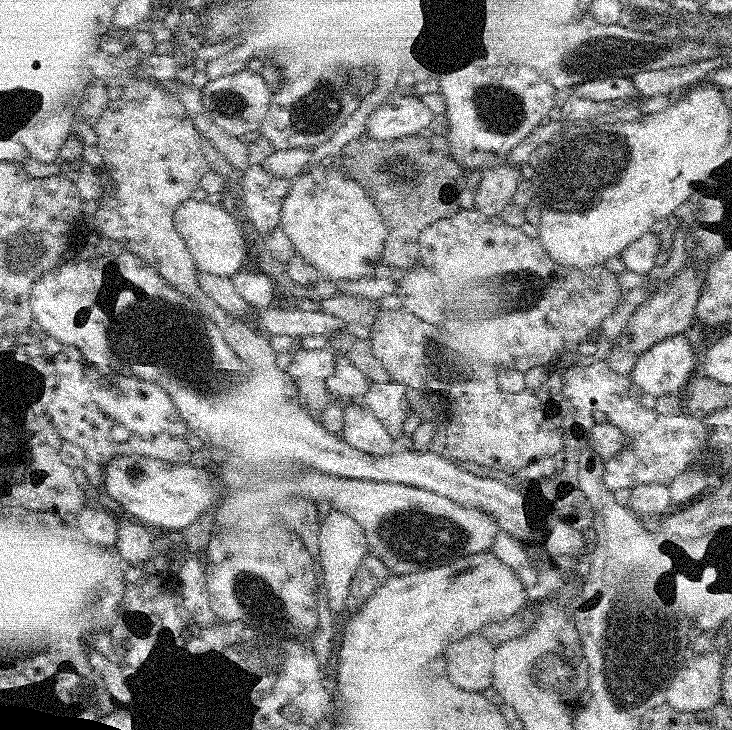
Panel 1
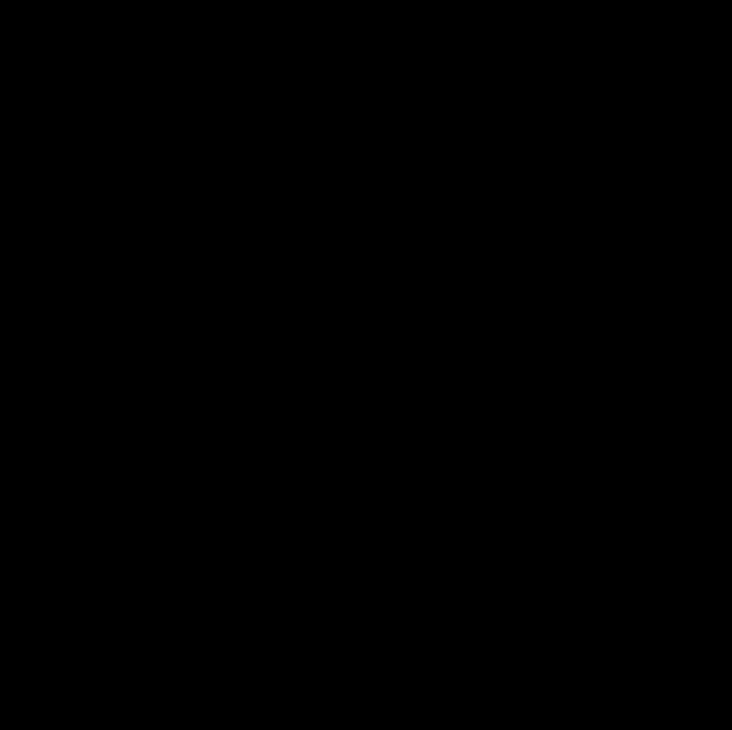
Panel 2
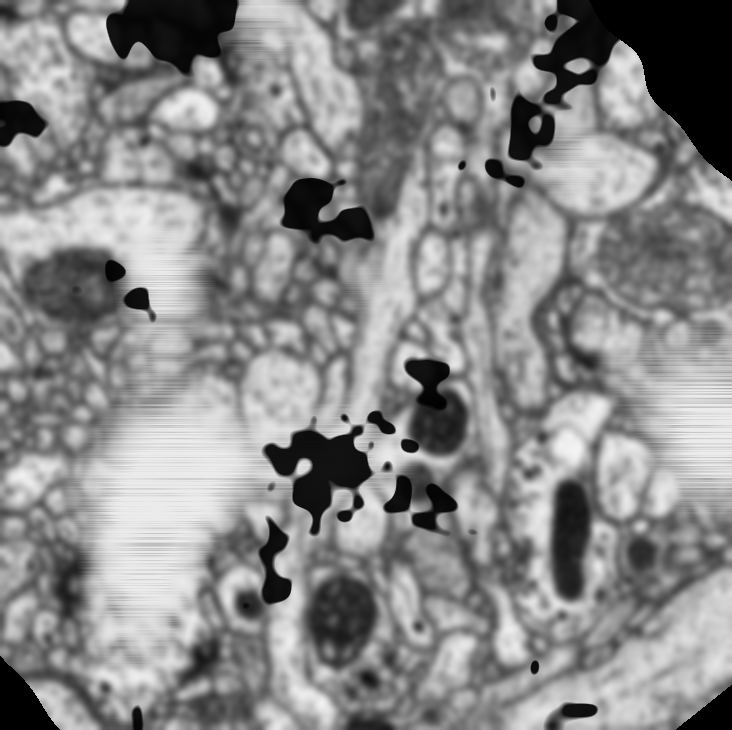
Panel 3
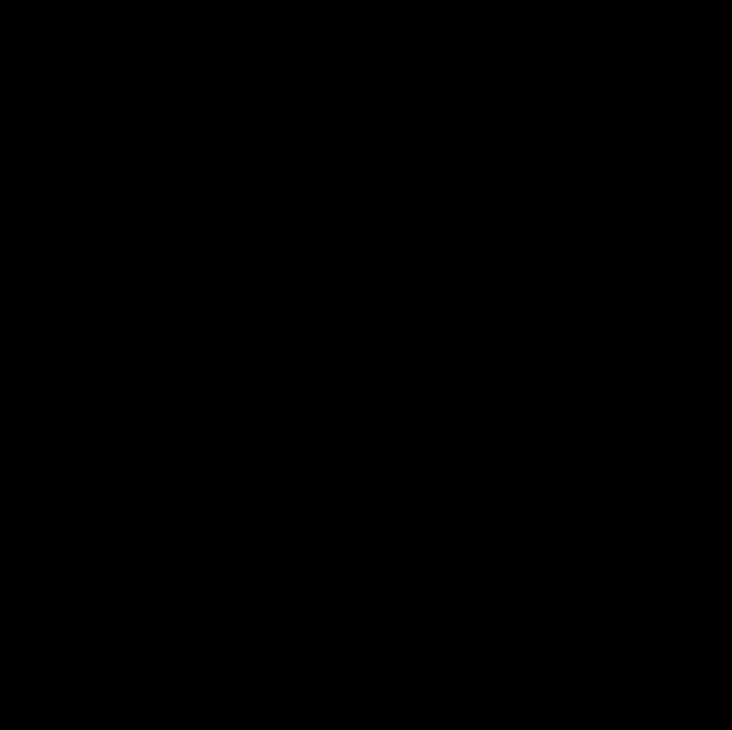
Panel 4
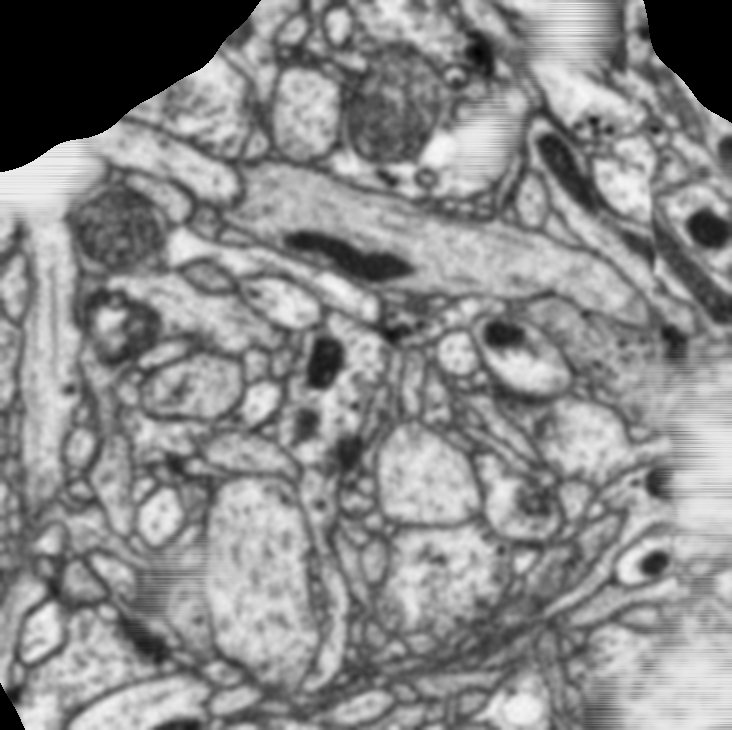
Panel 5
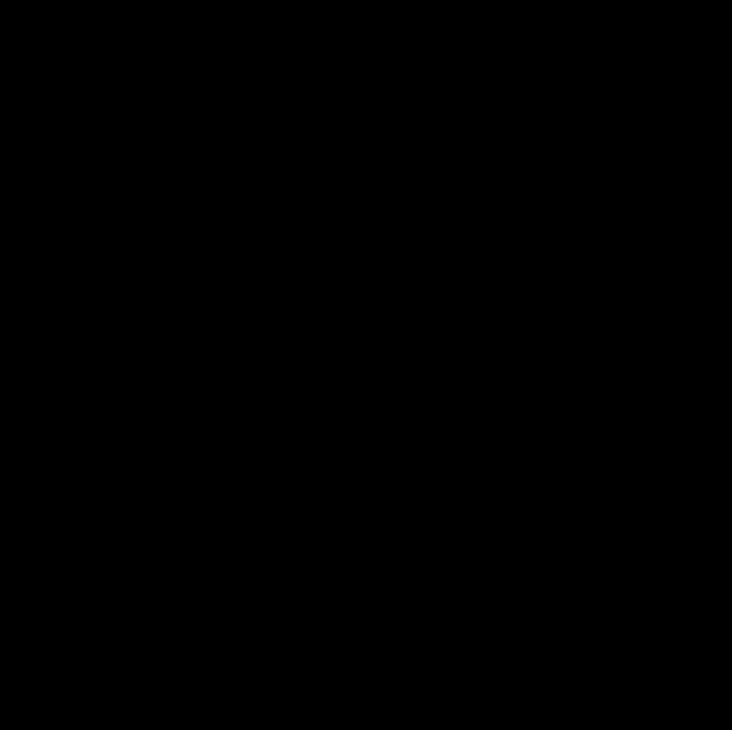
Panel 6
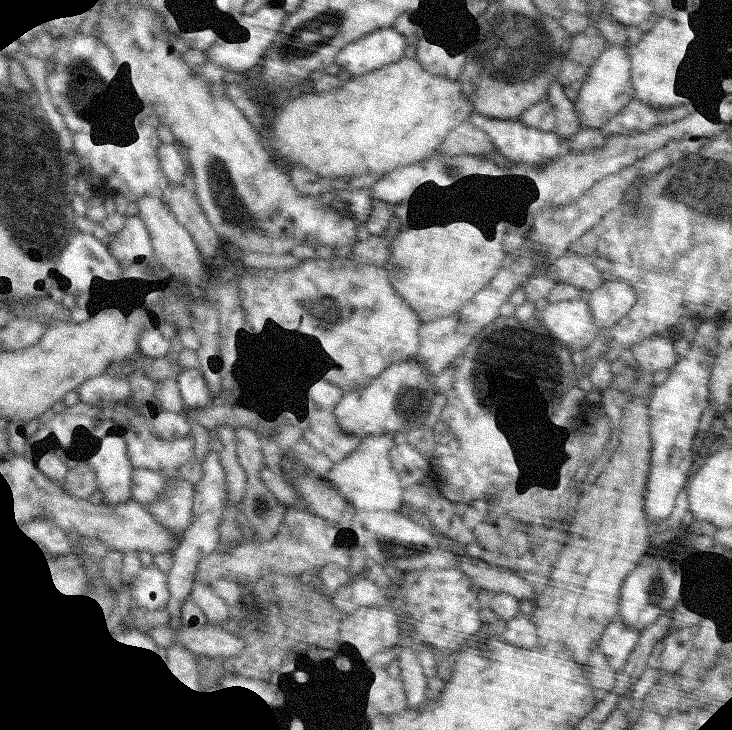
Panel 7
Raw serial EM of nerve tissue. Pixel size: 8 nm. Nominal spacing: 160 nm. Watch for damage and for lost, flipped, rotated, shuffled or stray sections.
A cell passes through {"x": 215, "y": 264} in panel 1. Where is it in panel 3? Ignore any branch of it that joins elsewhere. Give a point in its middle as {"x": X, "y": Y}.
{"x": 362, "y": 522}

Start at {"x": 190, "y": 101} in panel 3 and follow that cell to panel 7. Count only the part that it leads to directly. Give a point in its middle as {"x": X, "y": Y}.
{"x": 376, "y": 49}

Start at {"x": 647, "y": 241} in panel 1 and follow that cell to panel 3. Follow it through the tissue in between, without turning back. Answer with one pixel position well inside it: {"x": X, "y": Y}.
{"x": 58, "y": 184}

